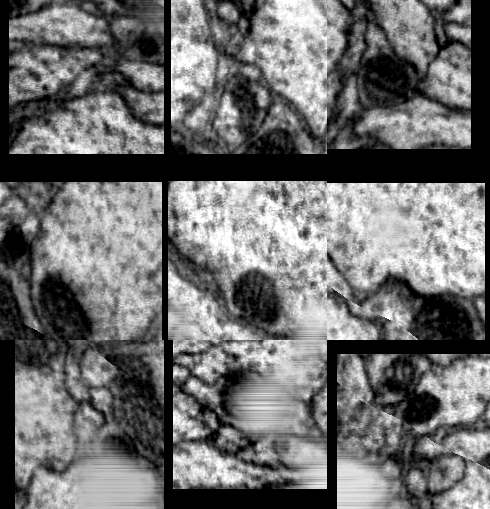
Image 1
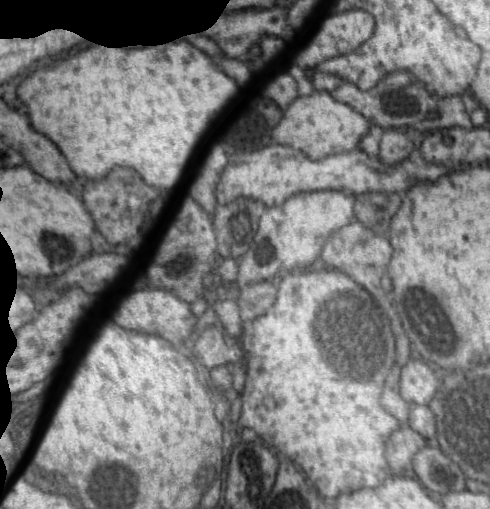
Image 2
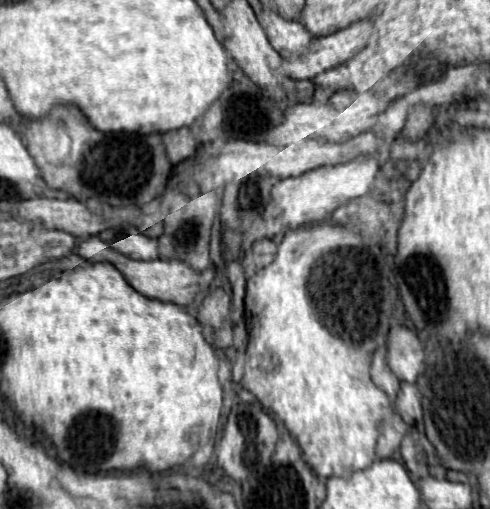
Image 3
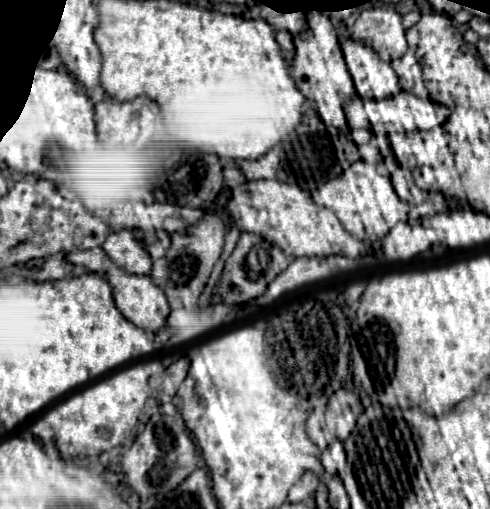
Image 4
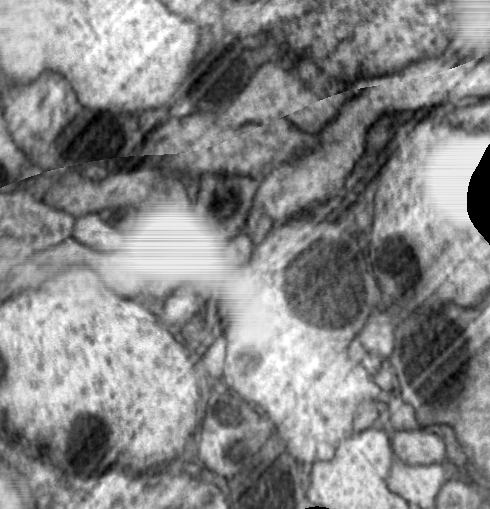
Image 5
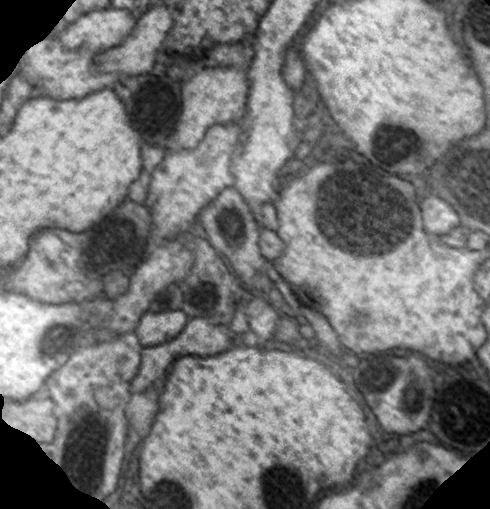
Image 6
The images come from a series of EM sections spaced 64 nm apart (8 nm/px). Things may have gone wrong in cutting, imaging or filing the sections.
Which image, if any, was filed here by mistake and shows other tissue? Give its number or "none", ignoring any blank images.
none

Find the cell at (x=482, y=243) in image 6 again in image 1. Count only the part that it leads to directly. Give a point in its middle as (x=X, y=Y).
(x=102, y=401)

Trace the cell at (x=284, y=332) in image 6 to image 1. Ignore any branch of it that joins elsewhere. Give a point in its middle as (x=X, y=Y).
(x=228, y=11)

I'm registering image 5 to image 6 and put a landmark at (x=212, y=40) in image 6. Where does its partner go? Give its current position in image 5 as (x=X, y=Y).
(x=309, y=56)

